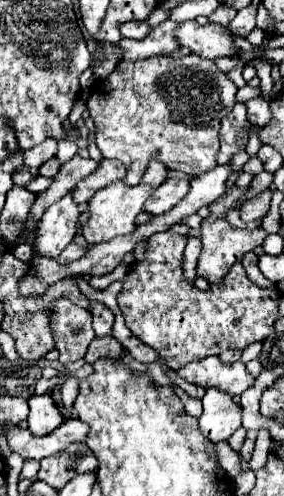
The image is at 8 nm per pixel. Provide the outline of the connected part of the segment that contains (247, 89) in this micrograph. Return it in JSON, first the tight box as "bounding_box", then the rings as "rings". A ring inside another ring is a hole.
{"bounding_box":[237,84,261,102],"rings":[[[245,84],[243,88],[237,90],[237,102],[247,102],[247,100],[251,100],[251,98],[257,98],[259,94],[261,94],[261,88],[259,88],[259,86],[253,88],[253,86]]]}

